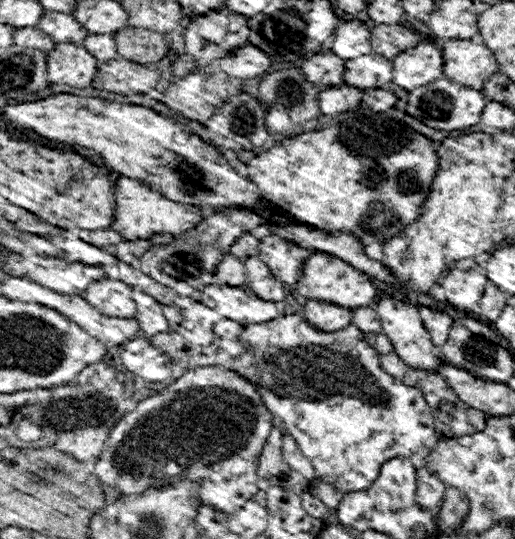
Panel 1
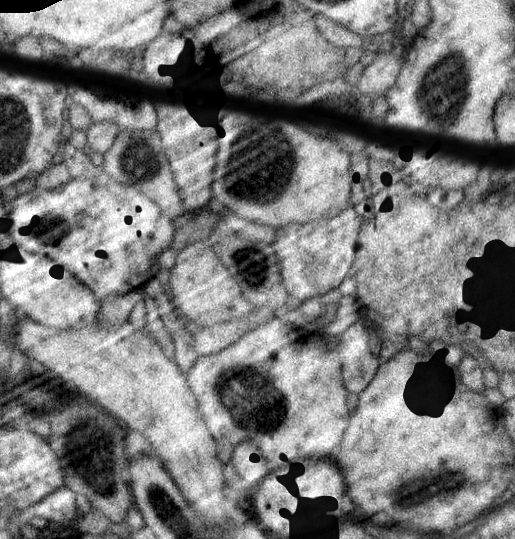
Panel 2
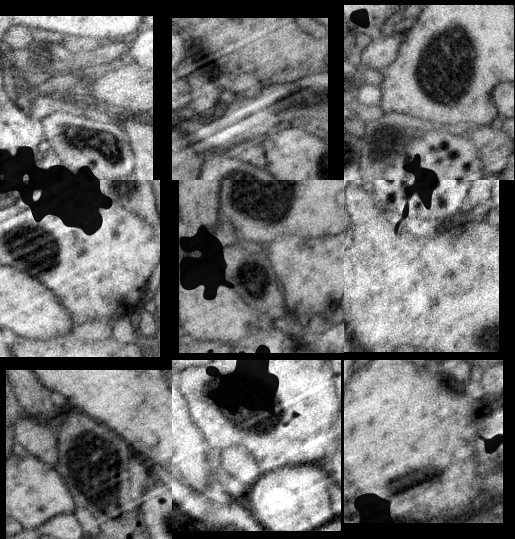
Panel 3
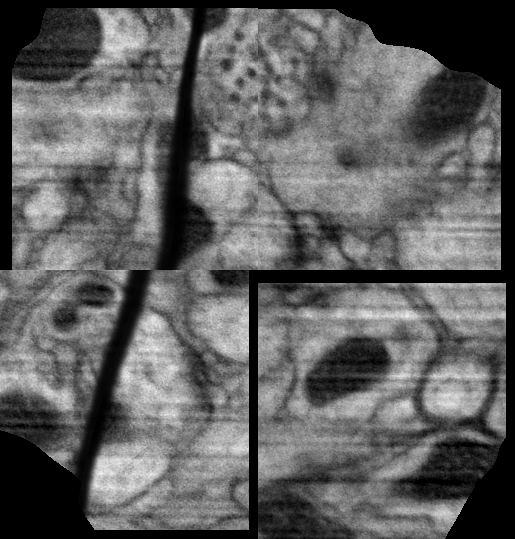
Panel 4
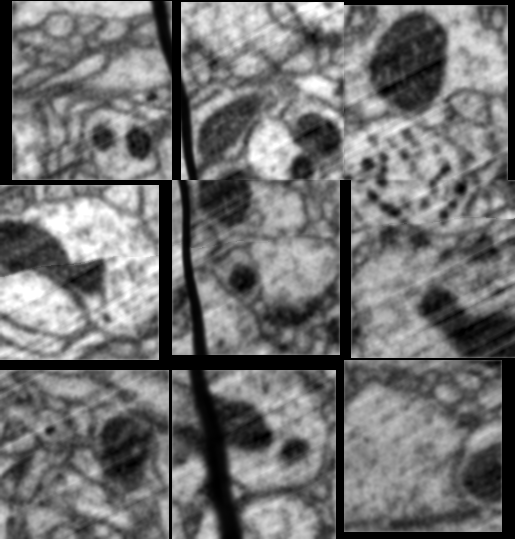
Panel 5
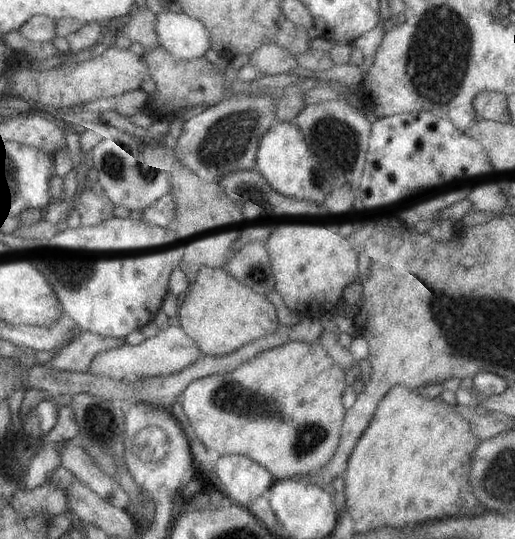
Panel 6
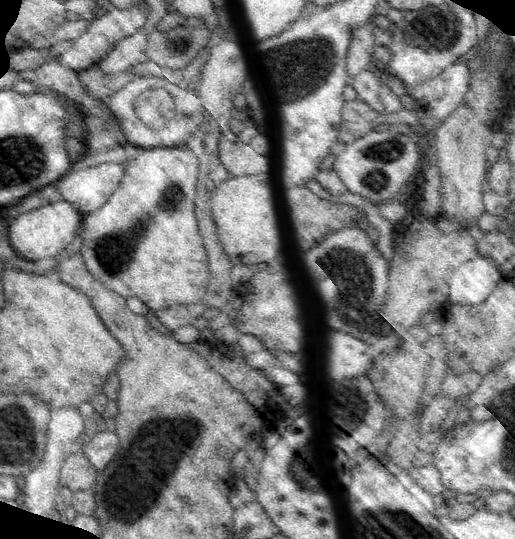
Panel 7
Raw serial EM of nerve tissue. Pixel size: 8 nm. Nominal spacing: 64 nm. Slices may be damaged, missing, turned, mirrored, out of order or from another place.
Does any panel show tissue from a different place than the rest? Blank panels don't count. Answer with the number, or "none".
1

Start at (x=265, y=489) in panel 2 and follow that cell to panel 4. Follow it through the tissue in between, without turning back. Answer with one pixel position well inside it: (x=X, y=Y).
(x=458, y=389)

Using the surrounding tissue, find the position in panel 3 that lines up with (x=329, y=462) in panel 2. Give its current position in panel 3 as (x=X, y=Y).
(x=324, y=463)

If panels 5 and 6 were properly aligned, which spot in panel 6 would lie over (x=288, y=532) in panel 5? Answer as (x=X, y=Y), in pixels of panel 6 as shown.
(x=308, y=519)

